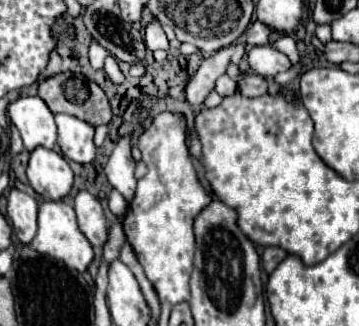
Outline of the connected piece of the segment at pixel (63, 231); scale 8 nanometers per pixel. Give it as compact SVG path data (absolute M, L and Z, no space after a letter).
M62 200L60 202L42 202L40 204L40 208L38 208L38 234L34 236L30 246L34 250L38 250L40 254L48 254L50 258L60 260L68 268L78 270L78 272L86 272L86 268L90 266L90 262L94 258L90 242L84 238L84 234L80 232L78 224L76 224L74 208L66 202L62 202Z

